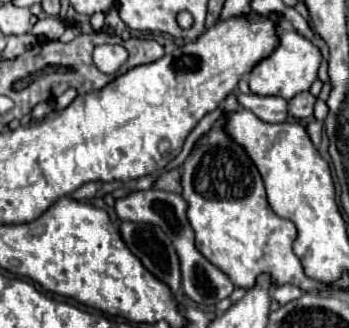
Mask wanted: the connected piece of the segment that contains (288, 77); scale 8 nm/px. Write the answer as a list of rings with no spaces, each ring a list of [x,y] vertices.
[[[278,27],[278,37],[280,37],[280,45],[270,57],[262,59],[250,71],[248,85],[250,85],[250,91],[256,95],[280,95],[284,99],[292,99],[294,95],[310,89],[310,85],[318,77],[318,67],[322,57],[320,57],[320,49],[314,43],[294,33],[290,27]]]

